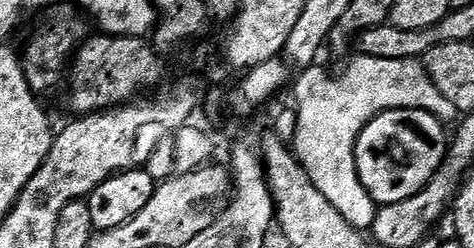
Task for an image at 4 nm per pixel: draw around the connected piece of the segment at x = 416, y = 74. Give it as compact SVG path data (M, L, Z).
M366 54L354 59L342 74L337 74L334 78L329 78L328 72L321 67L321 64L314 64L300 71L301 79L297 82L297 103L295 103L297 130L291 139L291 149L303 164L303 168L307 168L307 176L311 176L311 184L315 184L315 188L319 188L319 192L323 192L323 196L327 196L327 200L335 204L339 216L343 216L343 220L347 220L347 224L351 224L356 230L365 232L372 227L379 207L367 192L367 188L363 188L357 171L355 152L363 128L376 114L388 110L436 108L438 111L449 112L453 110L453 105L451 100L447 100L447 96L443 96L443 92L439 92L439 88L435 88L435 84L431 84L425 67L420 61L375 60Z

